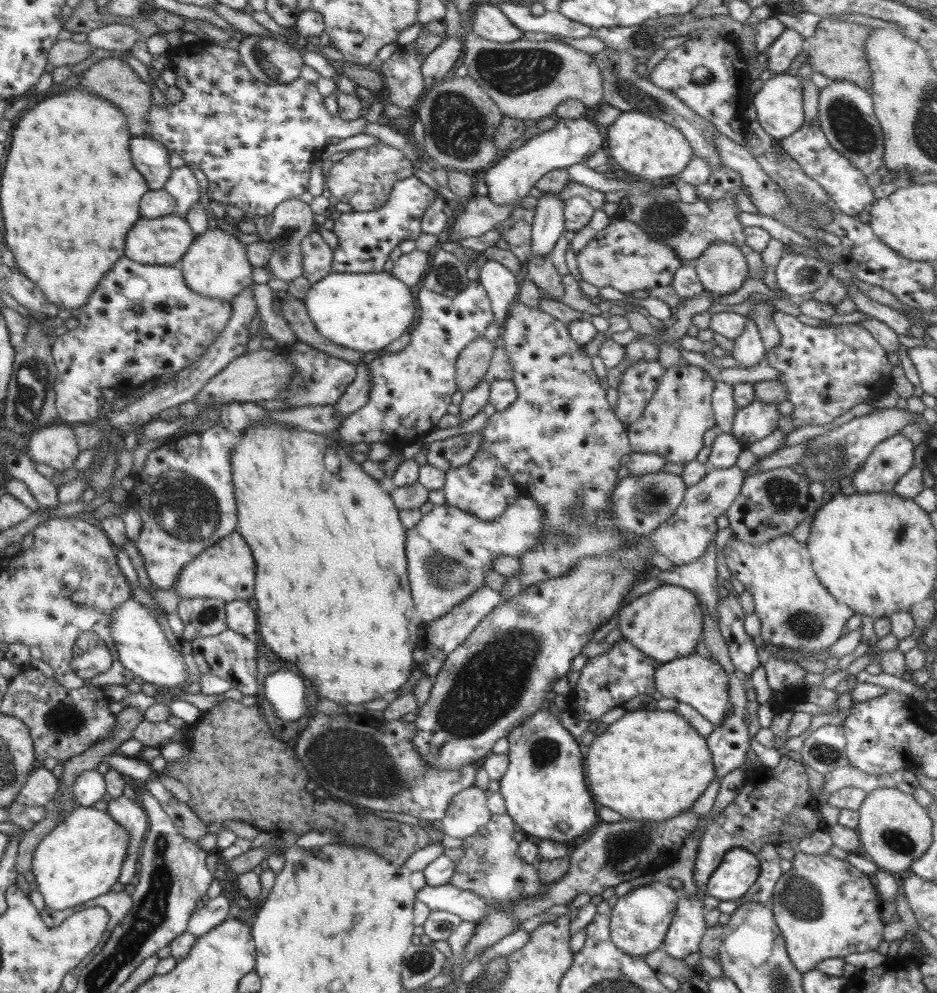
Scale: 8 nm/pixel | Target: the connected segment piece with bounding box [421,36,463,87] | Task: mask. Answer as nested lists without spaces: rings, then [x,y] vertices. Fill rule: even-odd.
[[[447,36],[443,44],[424,58],[421,72],[426,87],[431,87],[442,81],[444,76],[448,76],[448,72],[463,55],[462,48],[462,38],[459,41],[456,37]]]

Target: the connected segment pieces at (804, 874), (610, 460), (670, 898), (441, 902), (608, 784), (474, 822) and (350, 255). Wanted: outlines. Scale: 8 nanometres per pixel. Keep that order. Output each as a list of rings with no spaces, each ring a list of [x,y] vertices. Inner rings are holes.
[[[799,851],[795,852],[791,869],[778,879],[769,905],[784,938],[788,957],[802,974],[816,969],[822,960],[828,958],[844,959],[848,954],[877,950],[883,940],[884,929],[880,918],[880,901],[879,891],[870,883],[868,875],[847,860],[836,858],[829,852],[816,855]]]
[[[514,300],[508,309],[499,343],[504,346],[510,360],[511,381],[517,388],[517,397],[506,410],[496,411],[487,420],[482,430],[483,441],[478,449],[488,449],[513,477],[517,488],[521,490],[520,498],[532,497],[547,516],[540,545],[520,554],[520,572],[516,572],[516,576],[506,577],[506,585],[500,592],[502,600],[506,601],[520,595],[532,584],[564,575],[580,557],[614,552],[616,547],[629,542],[626,537],[632,539],[634,534],[619,531],[598,533],[595,528],[596,512],[609,510],[612,505],[611,493],[618,482],[620,460],[630,455],[632,449],[626,434],[627,428],[610,408],[606,390],[602,389],[592,368],[591,357],[570,336],[562,321],[542,309],[530,308]]]
[[[651,881],[649,885],[640,886],[620,897],[611,908],[610,937],[612,943],[627,956],[643,959],[652,952],[659,950],[666,939],[667,930],[670,929],[672,917],[676,912],[679,891],[666,883]]]
[[[443,884],[438,886],[425,885],[417,892],[417,900],[423,902],[433,910],[452,912],[463,921],[479,924],[484,915],[488,915],[492,904],[480,898],[477,894],[456,888],[454,885]]]
[[[650,708],[642,711],[626,711],[620,719],[608,726],[608,730],[606,730],[604,734],[600,734],[600,736],[594,738],[594,742],[592,742],[592,746],[590,746],[588,754],[586,754],[586,778],[588,778],[588,782],[590,782],[590,790],[592,790],[591,795],[594,796],[602,806],[616,810],[622,818],[626,818],[628,821],[652,820],[656,822],[660,820],[668,820],[674,818],[674,816],[678,816],[682,811],[688,811],[691,809],[694,802],[704,794],[704,790],[706,790],[710,782],[714,780],[716,772],[714,772],[712,754],[708,748],[706,739],[700,737],[698,732],[687,723],[688,722],[674,710],[664,711],[657,708]]]
[[[472,785],[452,798],[440,826],[432,825],[432,828],[444,836],[464,839],[476,834],[490,818],[486,794],[478,786]]]
[[[410,176],[394,183],[388,200],[370,212],[342,213],[334,221],[332,232],[338,237],[339,246],[333,250],[332,270],[334,273],[382,272],[390,253],[402,240],[416,240],[421,233],[421,219],[436,191]]]

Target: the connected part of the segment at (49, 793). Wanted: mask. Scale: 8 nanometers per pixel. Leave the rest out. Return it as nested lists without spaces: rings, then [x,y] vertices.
[[[37,765],[26,779],[26,784],[16,793],[13,802],[24,806],[50,807],[58,790],[59,778],[51,770]]]

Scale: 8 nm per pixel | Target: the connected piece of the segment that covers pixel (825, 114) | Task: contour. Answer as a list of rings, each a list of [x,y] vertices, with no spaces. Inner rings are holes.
[[[832,81],[820,89],[817,105],[818,122],[830,146],[848,159],[864,176],[884,165],[884,133],[876,119],[870,91],[848,81]]]

